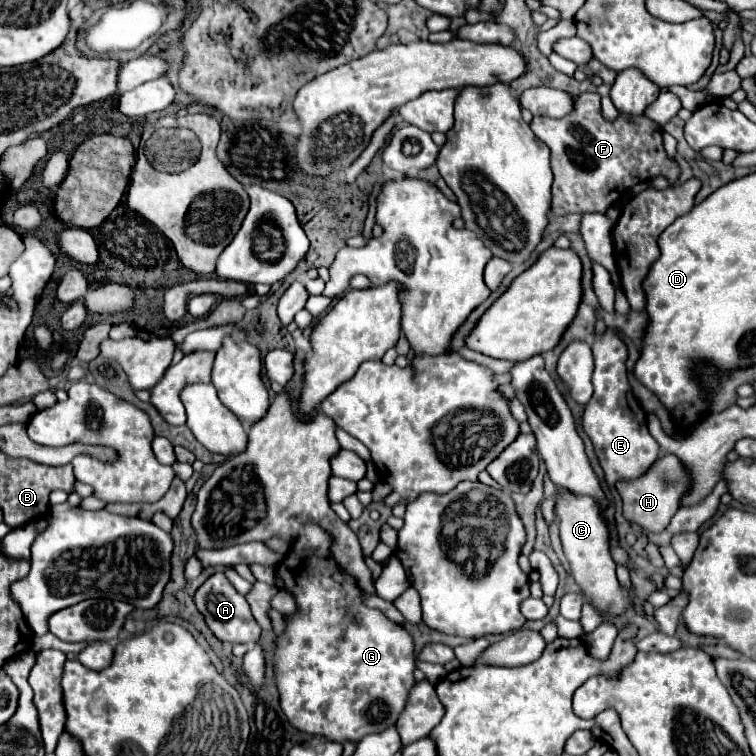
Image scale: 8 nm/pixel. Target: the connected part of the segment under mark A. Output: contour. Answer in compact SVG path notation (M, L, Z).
M223 572L211 574L193 596L197 610L203 614L209 630L223 642L239 644L239 642L257 642L261 636L261 628L257 626L247 600L233 588L233 584L225 578Z

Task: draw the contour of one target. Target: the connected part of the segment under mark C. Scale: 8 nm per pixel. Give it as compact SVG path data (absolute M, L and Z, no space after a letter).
M569 492L557 494L557 506L555 512L559 516L559 528L561 528L561 542L565 556L571 564L571 574L575 582L581 586L587 602L591 602L597 610L603 614L621 614L627 606L631 606L629 594L625 588L621 588L617 576L615 576L615 562L609 554L607 544L607 528L603 518L599 516L599 506L589 496L575 496Z

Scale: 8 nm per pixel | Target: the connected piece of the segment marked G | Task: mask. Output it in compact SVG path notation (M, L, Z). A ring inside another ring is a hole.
M297 516L293 520L297 526L297 538L291 544L289 554L275 566L281 590L291 594L297 604L295 614L285 614L285 630L275 640L273 666L281 710L301 732L357 744L363 736L397 724L409 698L409 690L415 686L413 672L417 668L417 658L413 654L413 638L401 624L391 622L381 610L363 604L365 590L359 586L357 578L333 558L333 536L327 530L311 518Z

